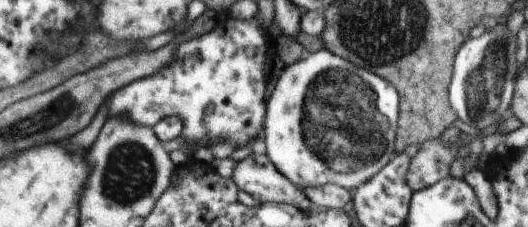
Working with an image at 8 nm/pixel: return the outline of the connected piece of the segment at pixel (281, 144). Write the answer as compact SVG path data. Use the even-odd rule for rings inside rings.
M326 48L314 51L308 58L298 59L284 68L267 100L263 128L266 155L298 188L334 183L352 191L368 182L397 155L395 137L399 127L399 104L399 92L386 79L352 66Z

